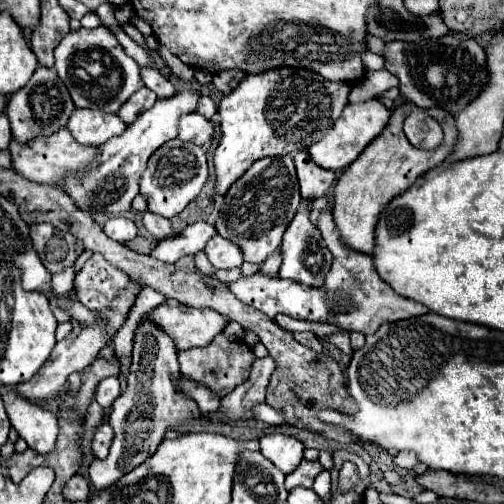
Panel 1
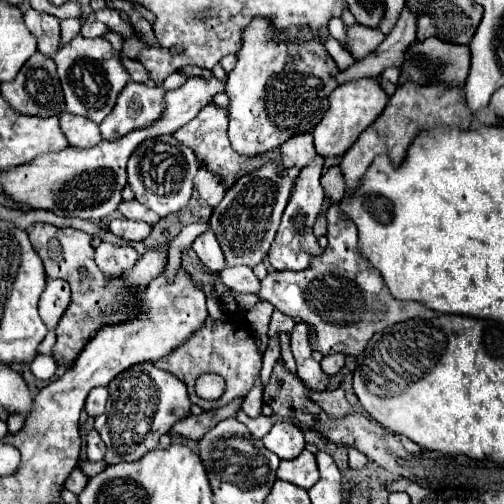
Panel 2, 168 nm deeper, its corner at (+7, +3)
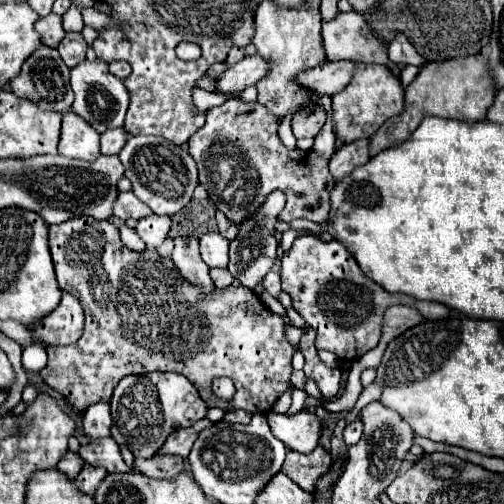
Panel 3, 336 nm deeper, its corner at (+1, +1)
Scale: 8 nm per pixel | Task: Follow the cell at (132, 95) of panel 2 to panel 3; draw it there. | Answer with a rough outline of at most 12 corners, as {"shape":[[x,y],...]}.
{"shape":[[124,126],[102,134],[102,154],[118,154],[130,134]]}

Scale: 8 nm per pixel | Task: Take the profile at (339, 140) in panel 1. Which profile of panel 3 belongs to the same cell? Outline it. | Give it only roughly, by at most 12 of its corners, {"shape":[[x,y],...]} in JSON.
{"shape":[[366,64],[332,96],[340,142],[370,138],[404,108],[386,66]]}

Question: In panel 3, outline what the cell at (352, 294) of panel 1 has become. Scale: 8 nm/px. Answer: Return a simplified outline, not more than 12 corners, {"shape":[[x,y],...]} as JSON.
{"shape":[[296,238],[282,290],[316,348],[354,362],[378,346],[384,310],[444,304],[390,294],[344,244]]}

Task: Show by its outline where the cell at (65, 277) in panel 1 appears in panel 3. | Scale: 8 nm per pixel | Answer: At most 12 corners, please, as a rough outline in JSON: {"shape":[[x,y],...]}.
{"shape":[[78,298],[62,302],[38,326],[34,338],[66,346],[80,338],[84,314]]}

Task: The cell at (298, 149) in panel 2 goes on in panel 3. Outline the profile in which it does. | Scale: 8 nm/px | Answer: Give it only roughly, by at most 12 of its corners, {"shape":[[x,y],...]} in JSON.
{"shape":[[314,110],[306,118],[292,118],[298,140],[316,138],[326,112]]}

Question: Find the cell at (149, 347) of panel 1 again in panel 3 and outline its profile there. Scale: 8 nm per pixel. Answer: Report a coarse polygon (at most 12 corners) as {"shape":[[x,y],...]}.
{"shape":[[174,372],[126,376],[112,396],[112,438],[154,458],[206,414]]}

